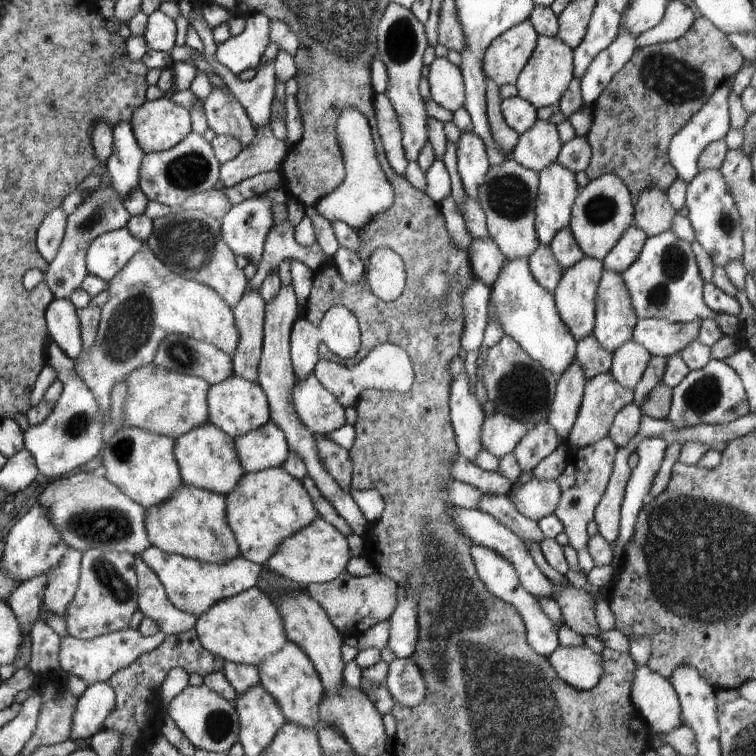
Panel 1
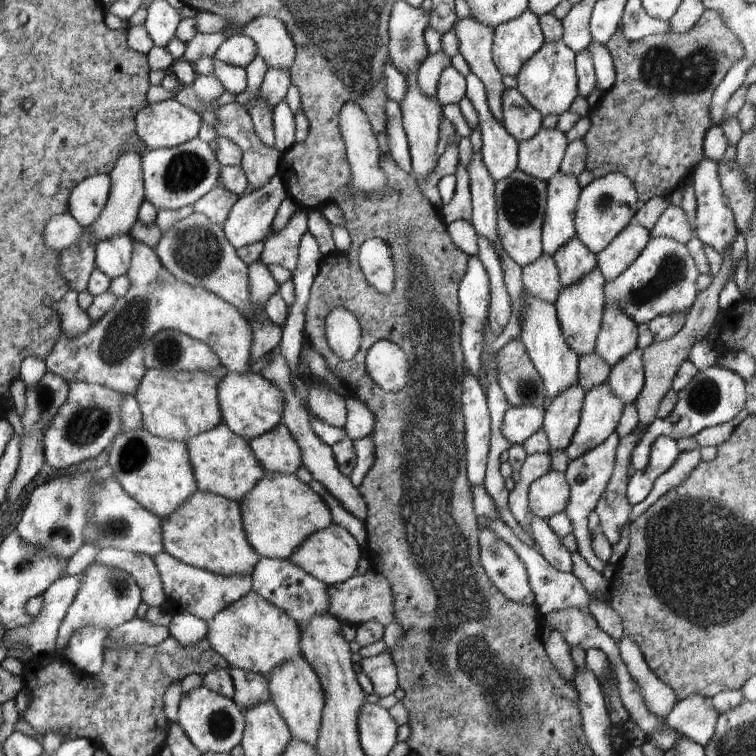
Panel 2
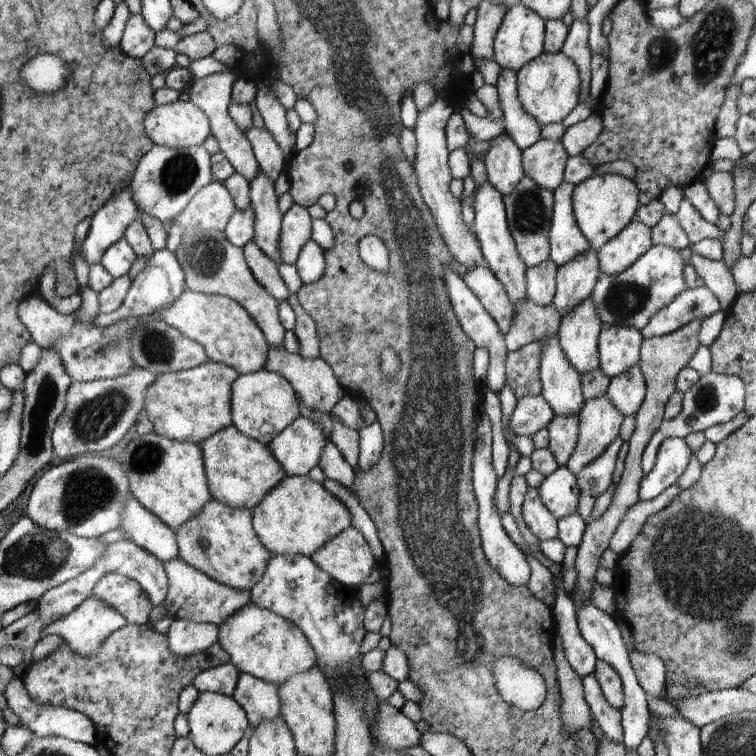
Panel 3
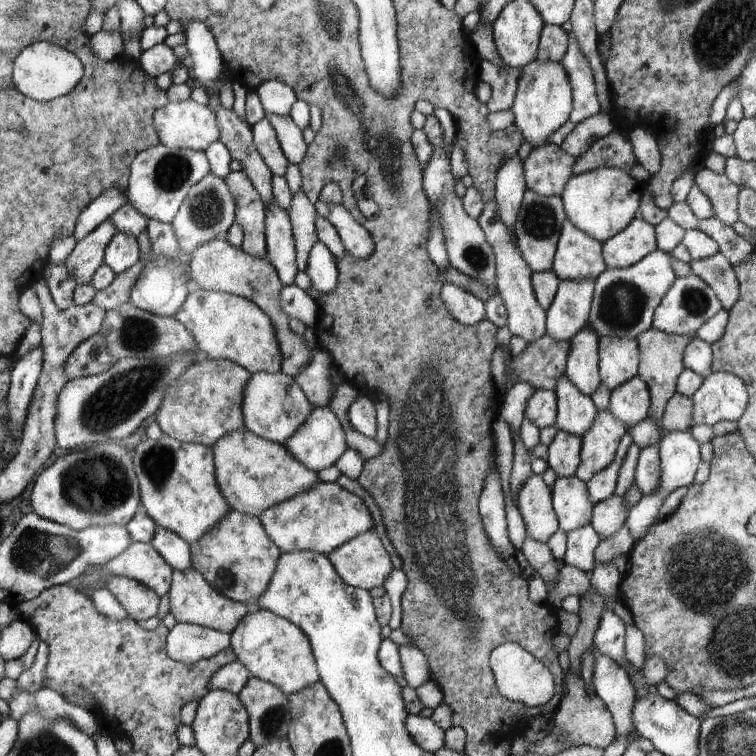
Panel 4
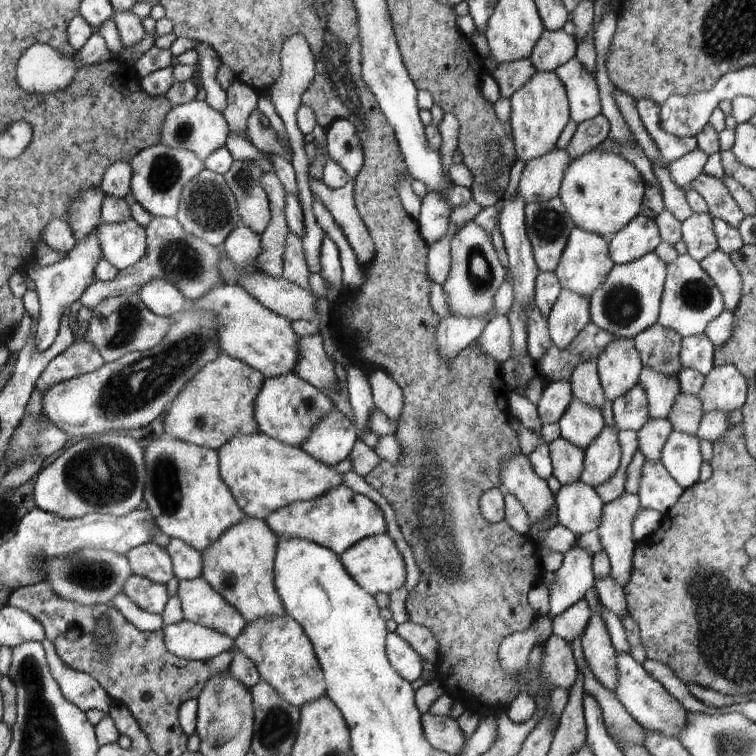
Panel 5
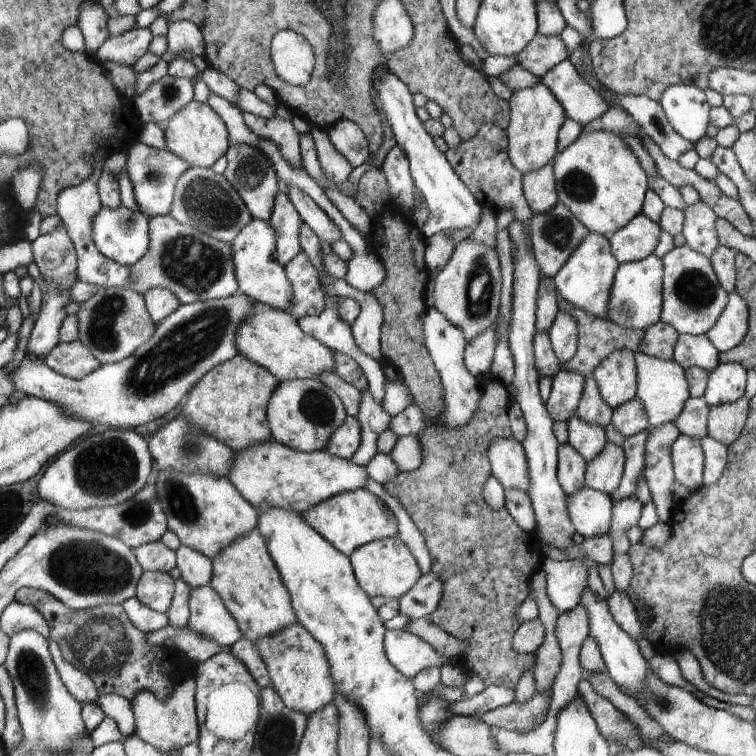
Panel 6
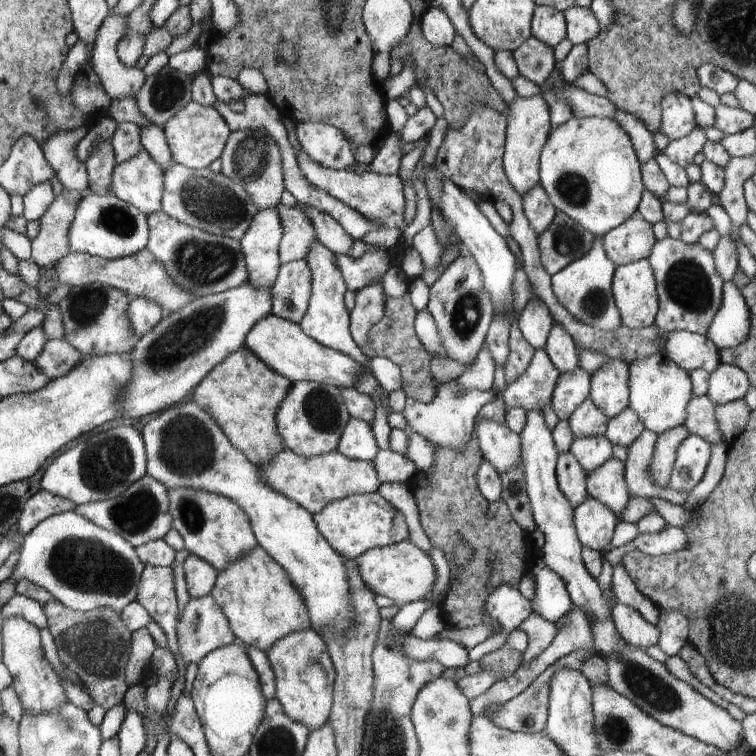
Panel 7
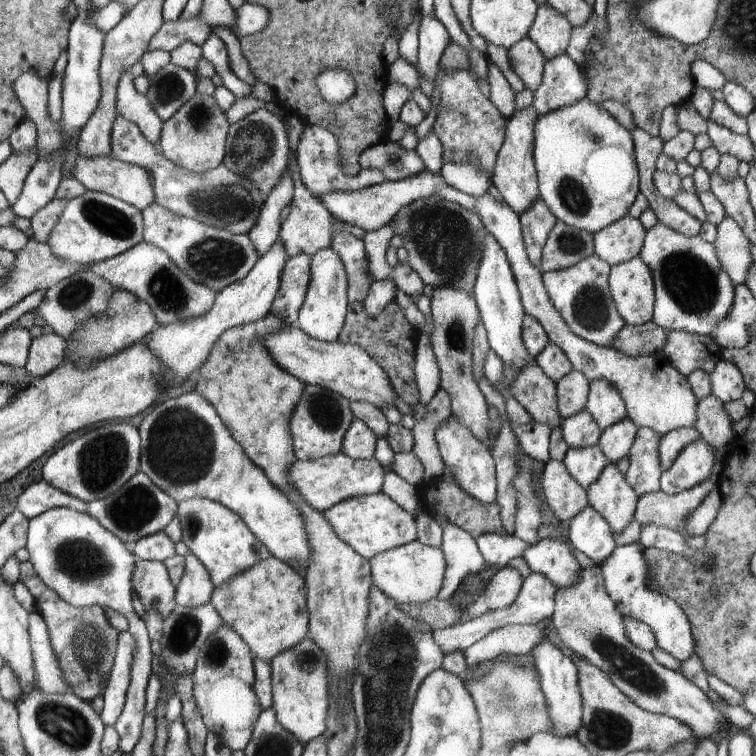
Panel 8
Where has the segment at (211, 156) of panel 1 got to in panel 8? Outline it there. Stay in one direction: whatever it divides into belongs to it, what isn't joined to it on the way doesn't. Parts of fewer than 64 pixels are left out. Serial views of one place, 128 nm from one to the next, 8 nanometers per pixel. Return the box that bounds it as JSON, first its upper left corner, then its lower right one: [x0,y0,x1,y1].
[72,155,155,211]

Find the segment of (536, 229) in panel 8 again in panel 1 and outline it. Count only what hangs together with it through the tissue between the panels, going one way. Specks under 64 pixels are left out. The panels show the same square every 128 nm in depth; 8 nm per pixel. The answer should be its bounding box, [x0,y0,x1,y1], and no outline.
[510,119,562,174]

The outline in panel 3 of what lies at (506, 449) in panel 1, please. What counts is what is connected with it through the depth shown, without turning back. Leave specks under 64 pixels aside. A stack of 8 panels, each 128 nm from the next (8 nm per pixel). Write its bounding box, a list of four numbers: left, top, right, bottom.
[511,394,554,437]

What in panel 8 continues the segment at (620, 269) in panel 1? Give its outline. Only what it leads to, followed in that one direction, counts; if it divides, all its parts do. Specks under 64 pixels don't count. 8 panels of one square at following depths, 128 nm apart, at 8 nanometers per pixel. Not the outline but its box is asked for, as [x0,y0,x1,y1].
[593,215,646,267]

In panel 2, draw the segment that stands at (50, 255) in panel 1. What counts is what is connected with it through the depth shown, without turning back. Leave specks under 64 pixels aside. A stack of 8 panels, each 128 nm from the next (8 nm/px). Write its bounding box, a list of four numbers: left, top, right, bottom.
[42,213,83,253]

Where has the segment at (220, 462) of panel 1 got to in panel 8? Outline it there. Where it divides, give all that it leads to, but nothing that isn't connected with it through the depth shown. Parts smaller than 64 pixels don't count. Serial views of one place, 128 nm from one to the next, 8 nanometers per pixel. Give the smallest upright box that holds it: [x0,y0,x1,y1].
[288,452,384,512]

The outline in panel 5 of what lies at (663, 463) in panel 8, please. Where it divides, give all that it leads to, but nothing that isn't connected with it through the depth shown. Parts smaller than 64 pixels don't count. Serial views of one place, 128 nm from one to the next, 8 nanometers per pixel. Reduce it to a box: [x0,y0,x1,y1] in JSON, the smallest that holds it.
[637,419,673,461]

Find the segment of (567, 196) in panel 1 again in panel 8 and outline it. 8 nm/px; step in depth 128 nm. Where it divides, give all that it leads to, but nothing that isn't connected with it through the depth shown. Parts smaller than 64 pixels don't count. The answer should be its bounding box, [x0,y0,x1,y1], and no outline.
[541,255,626,347]

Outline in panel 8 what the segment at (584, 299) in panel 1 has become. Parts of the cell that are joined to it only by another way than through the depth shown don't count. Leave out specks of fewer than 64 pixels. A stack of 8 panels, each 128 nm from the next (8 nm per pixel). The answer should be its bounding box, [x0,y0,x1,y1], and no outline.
[562,410,602,448]

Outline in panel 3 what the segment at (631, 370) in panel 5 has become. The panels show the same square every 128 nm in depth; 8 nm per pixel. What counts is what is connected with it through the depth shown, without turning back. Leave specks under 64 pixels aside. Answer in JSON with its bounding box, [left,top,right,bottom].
[597,324,643,379]

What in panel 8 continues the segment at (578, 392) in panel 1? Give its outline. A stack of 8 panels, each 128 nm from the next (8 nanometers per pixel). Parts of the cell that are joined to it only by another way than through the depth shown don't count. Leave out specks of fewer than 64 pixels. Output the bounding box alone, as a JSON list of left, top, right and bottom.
[540,460,589,523]

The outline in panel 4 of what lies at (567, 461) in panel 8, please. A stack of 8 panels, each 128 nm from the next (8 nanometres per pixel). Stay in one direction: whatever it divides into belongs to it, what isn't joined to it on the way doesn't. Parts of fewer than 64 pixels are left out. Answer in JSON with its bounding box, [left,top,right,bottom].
[554,373,599,438]

